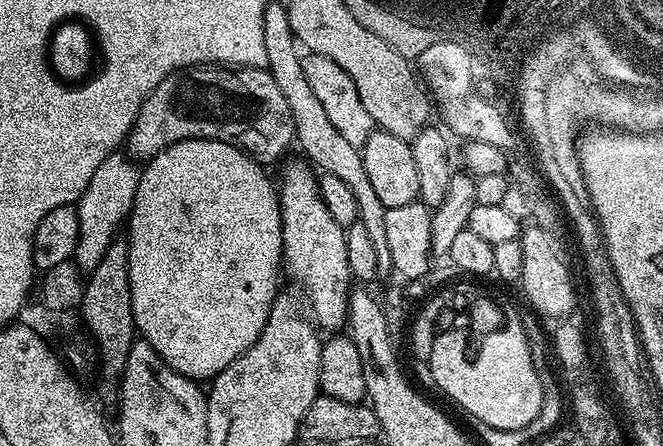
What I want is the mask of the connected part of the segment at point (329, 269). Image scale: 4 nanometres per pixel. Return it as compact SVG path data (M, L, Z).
M304 168L286 169L284 181L278 184L284 243L282 260L287 275L289 272L294 279L300 280L301 286L308 291L306 304L312 307L315 323L321 329L340 330L345 327L348 318L348 293L354 288L350 261L346 259L346 228L334 222L330 210L326 210L326 202L322 202L317 177L312 177L313 173Z

